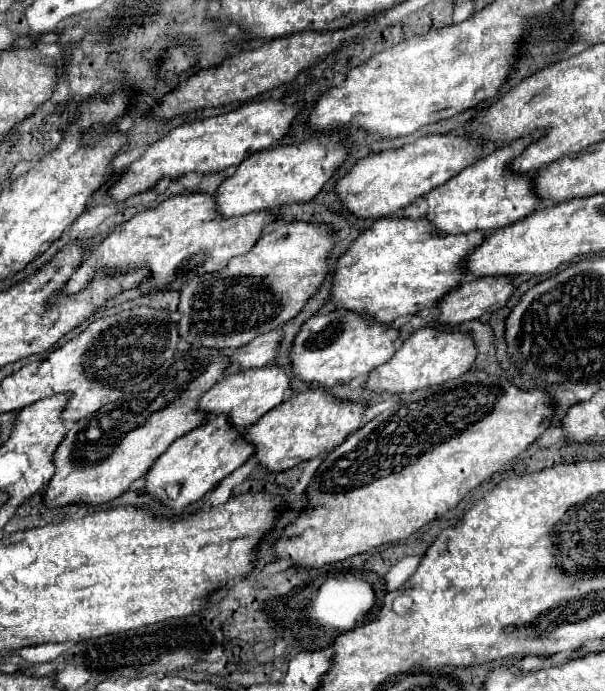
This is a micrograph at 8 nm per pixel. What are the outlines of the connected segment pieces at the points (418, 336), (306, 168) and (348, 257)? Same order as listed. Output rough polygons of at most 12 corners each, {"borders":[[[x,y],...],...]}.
{"borders":[[[425,327],[363,389],[413,393],[469,371],[467,333]],[[331,137],[255,153],[217,187],[229,219],[307,203],[345,161]],[[377,219],[329,303],[383,325],[461,283],[481,231]]]}

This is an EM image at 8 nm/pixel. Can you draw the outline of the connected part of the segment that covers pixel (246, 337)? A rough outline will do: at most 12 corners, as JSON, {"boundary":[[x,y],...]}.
{"boundary":[[279,223],[181,291],[179,339],[237,349],[325,279],[331,229]]}

